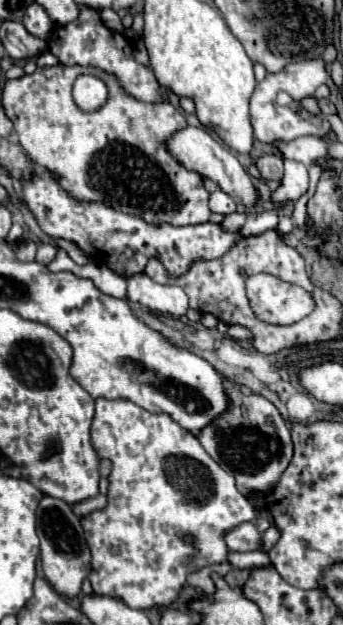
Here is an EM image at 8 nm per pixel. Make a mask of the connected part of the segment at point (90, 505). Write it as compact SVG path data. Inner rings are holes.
M97 495L97 497L85 499L85 501L77 503L77 505L73 505L73 511L75 511L77 517L81 517L81 515L87 515L87 513L91 513L91 511L103 509L105 503L107 503L107 497L105 497L105 495Z

